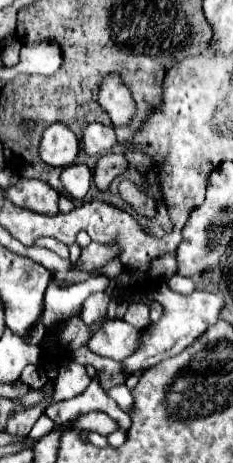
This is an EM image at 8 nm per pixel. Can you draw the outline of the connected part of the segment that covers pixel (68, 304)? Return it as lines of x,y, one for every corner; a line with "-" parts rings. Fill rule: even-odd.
104,276
74,284
70,288
58,288
56,281
51,281
44,297
44,324
46,324
46,328
50,328
50,320
54,320
54,316
58,316
58,312
76,312
90,294
100,292
100,290
104,292
108,286
110,286
110,280

